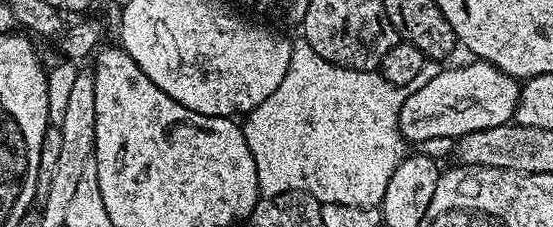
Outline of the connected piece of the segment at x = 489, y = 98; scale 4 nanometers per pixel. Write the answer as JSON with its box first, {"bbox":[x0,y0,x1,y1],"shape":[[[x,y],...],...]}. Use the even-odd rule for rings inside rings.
{"bbox":[398,61,519,145],"shape":[[[469,61],[463,67],[450,67],[447,71],[439,70],[424,85],[414,87],[409,92],[400,109],[398,128],[407,144],[425,145],[432,138],[450,138],[453,141],[462,135],[476,133],[480,129],[507,126],[514,118],[514,111],[518,108],[519,80],[513,79],[491,63]]]}

